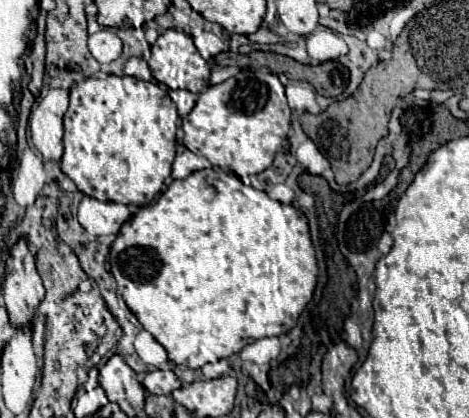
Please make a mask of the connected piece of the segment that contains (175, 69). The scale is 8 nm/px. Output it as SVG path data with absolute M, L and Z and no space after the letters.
M167 29L159 35L159 39L151 45L151 59L149 59L151 73L155 81L165 83L169 89L189 89L193 93L201 93L209 85L209 63L199 55L193 39L181 31Z

